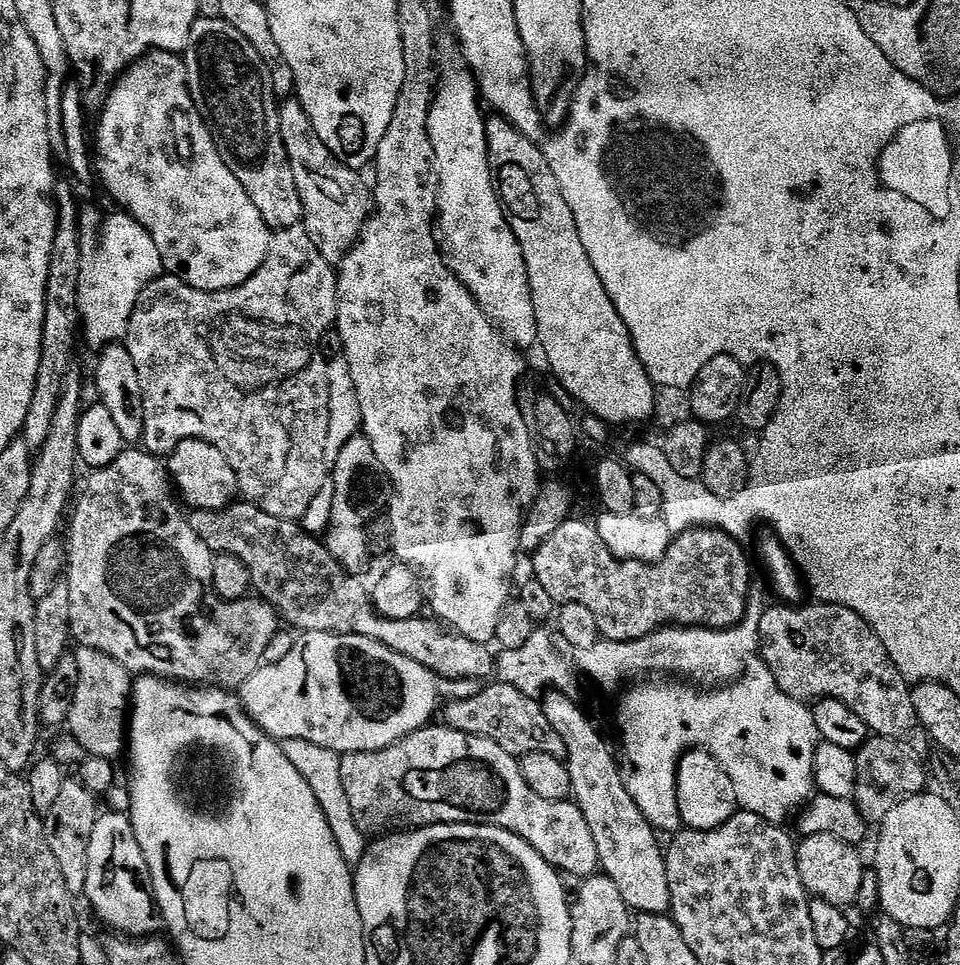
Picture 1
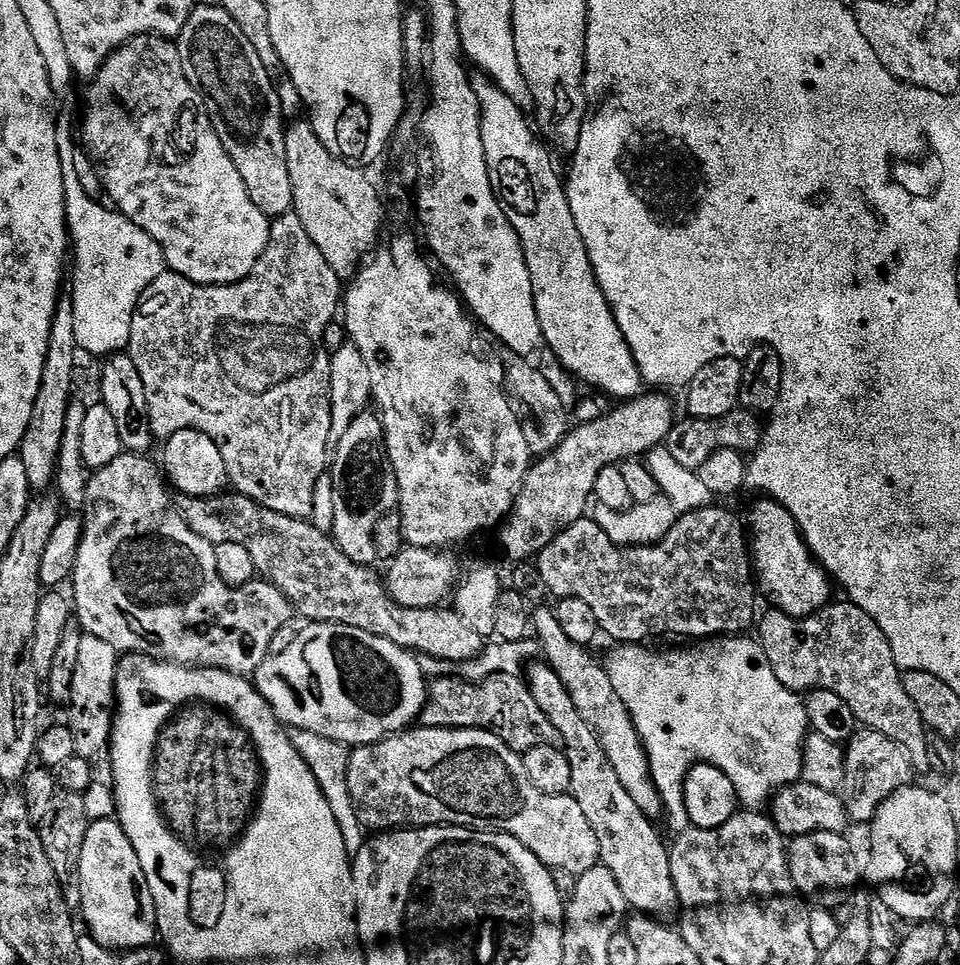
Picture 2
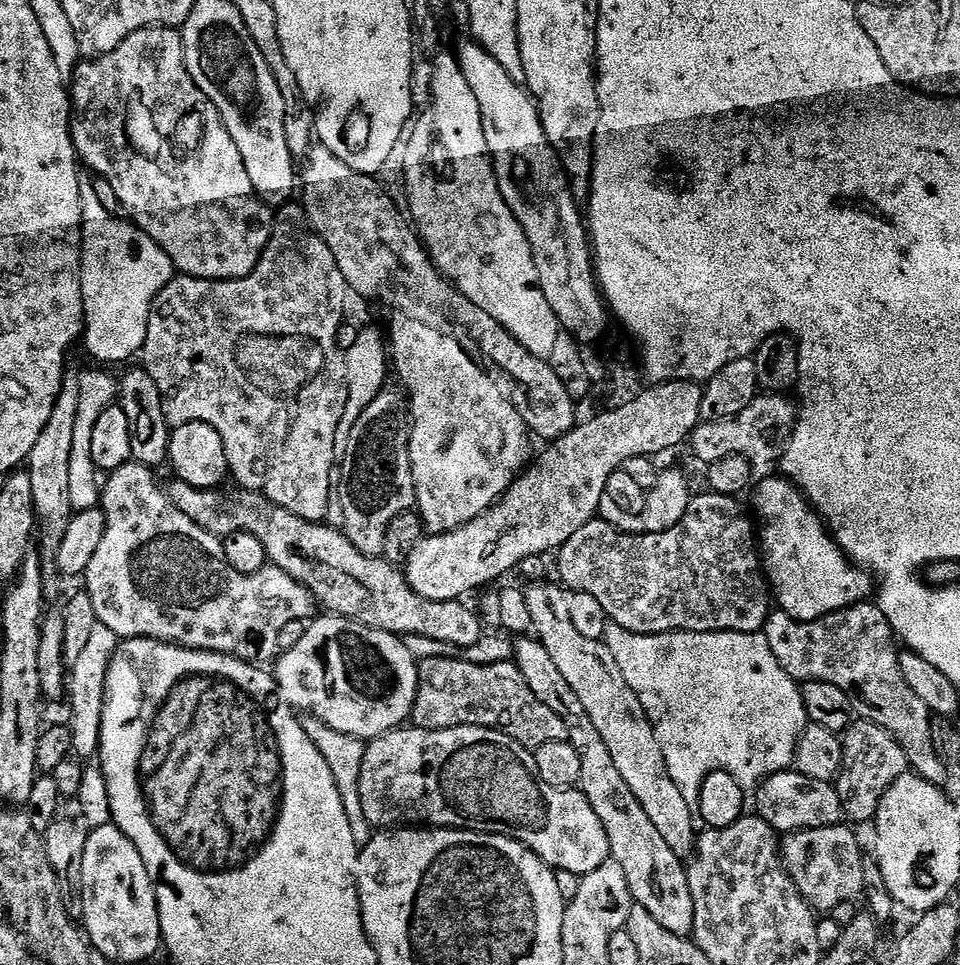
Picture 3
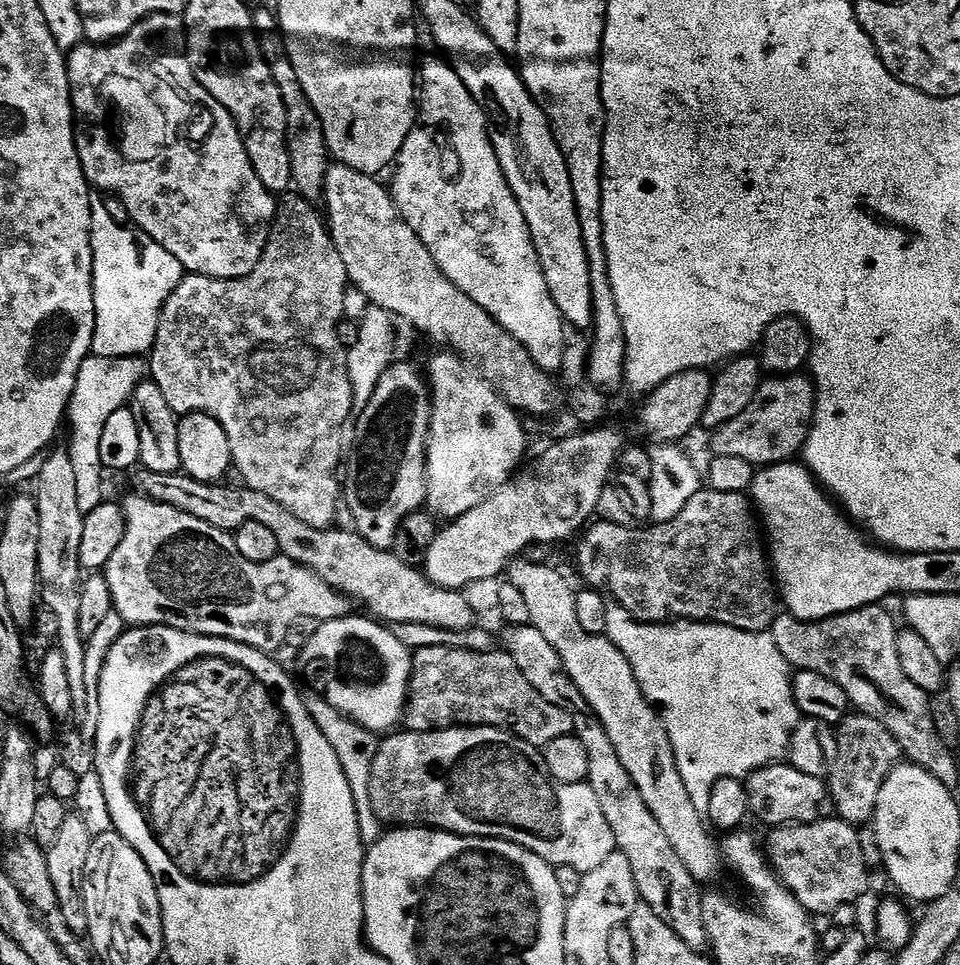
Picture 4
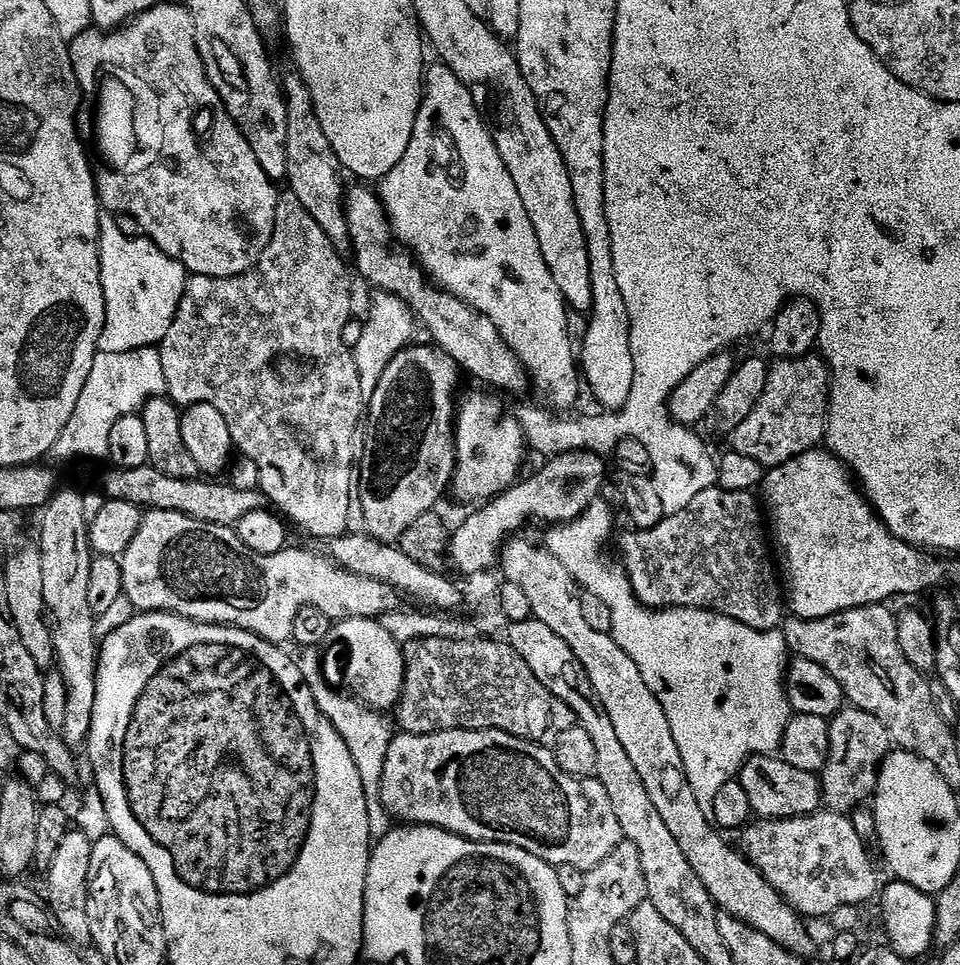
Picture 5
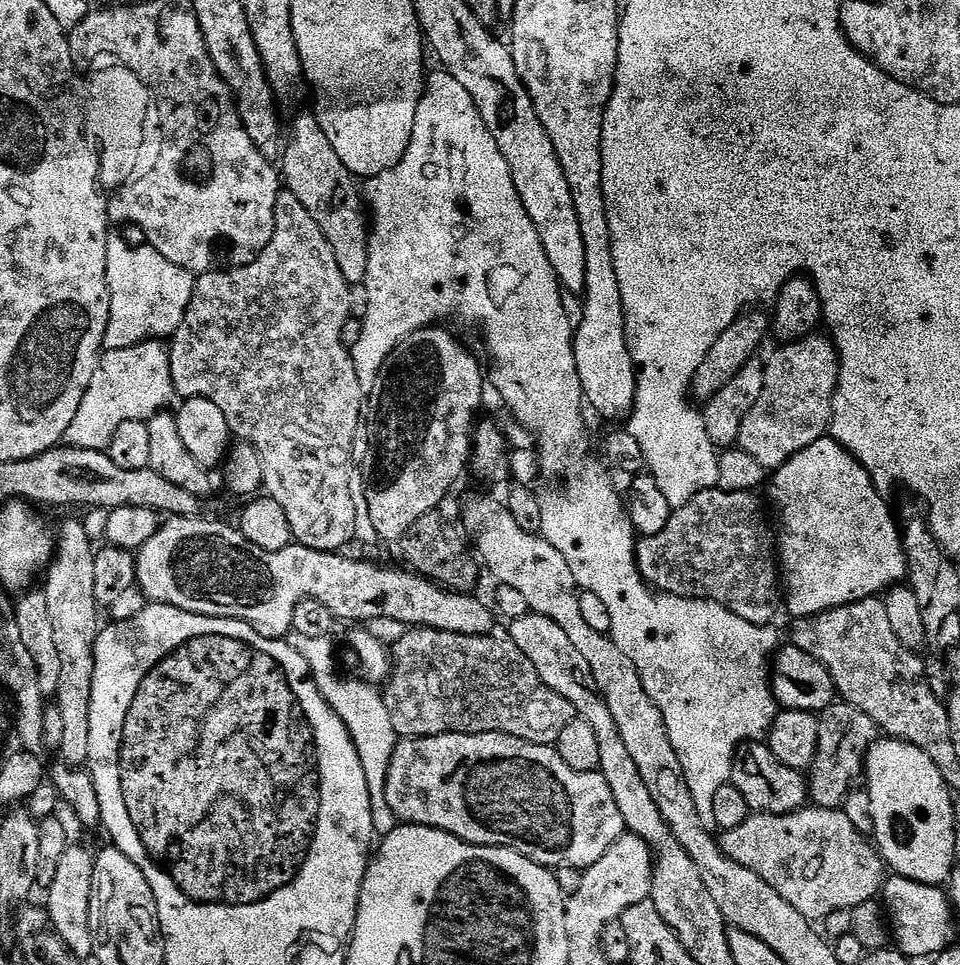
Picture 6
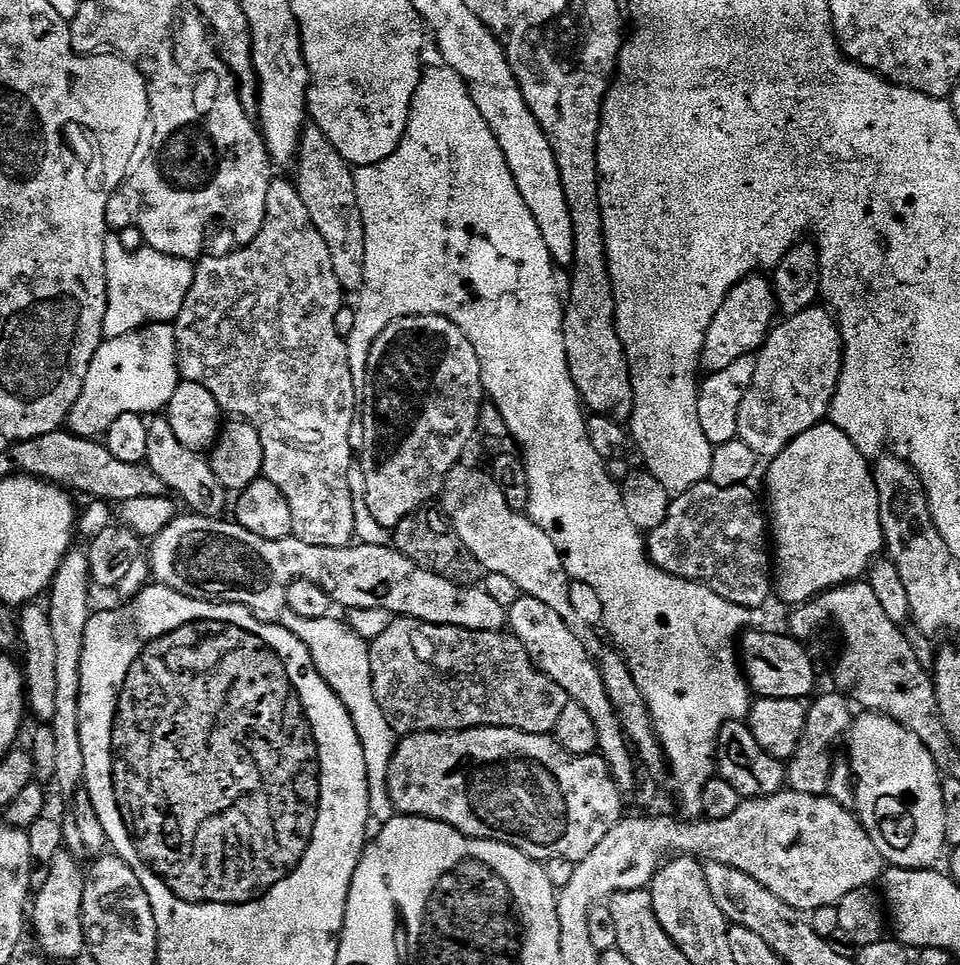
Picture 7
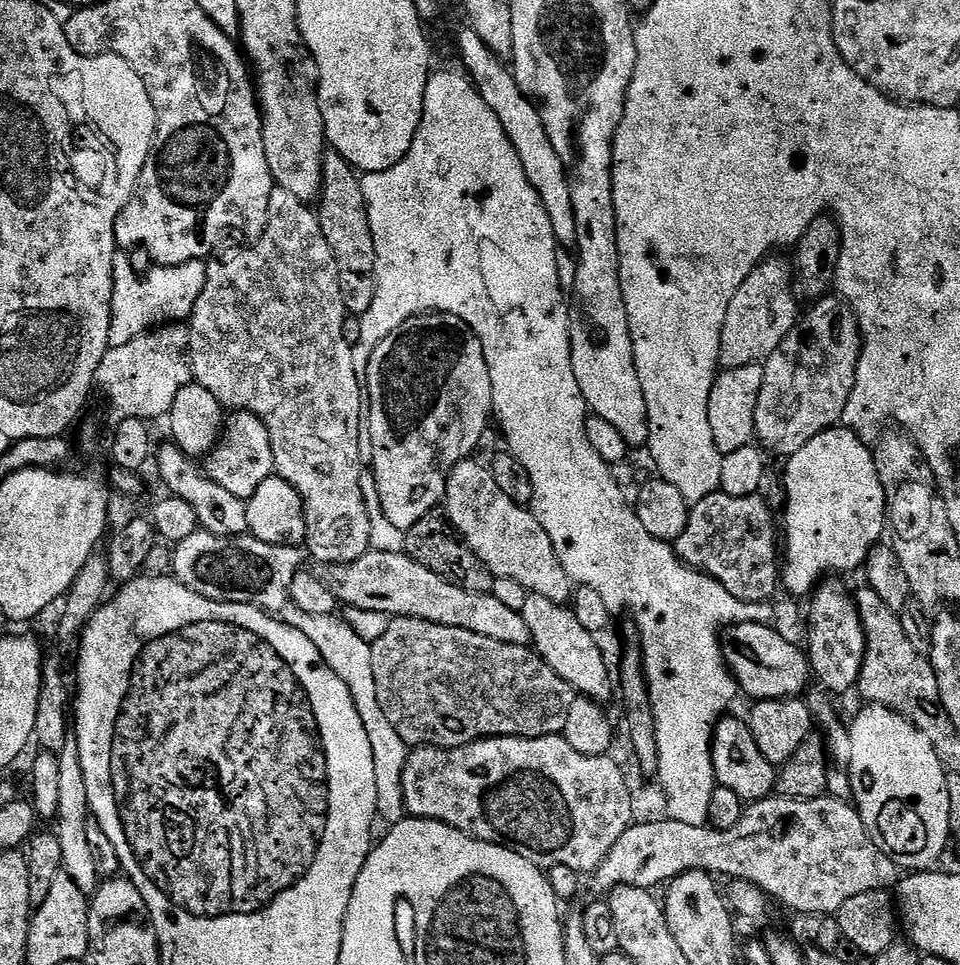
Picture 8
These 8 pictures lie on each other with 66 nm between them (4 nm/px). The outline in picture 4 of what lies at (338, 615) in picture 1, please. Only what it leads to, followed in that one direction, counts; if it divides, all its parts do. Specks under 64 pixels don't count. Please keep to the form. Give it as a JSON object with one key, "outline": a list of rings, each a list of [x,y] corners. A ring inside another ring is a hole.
{"outline":[[[140,470],[136,474],[136,484],[140,487],[137,489],[143,495],[154,502],[174,506],[174,510],[182,510],[194,518],[202,518],[202,522],[210,522],[210,526],[223,532],[232,532],[246,522],[262,522],[262,526],[278,538],[283,555],[289,556],[295,564],[316,572],[318,578],[348,597],[349,601],[361,600],[369,608],[367,611],[385,625],[425,624],[455,632],[473,627],[472,604],[464,597],[463,591],[432,584],[419,567],[403,564],[395,552],[387,548],[370,546],[370,542],[363,540],[354,530],[339,532],[336,526],[306,526],[306,522],[302,522],[302,518],[294,518],[286,506],[247,486],[227,488],[224,482],[198,482],[185,476],[183,471],[158,474]]]}

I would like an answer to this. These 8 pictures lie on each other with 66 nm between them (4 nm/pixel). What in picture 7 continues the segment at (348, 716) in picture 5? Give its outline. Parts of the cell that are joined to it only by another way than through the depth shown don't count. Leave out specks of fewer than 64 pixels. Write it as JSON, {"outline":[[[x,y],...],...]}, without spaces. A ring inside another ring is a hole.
{"outline":[[[295,614],[289,618],[291,620],[287,621],[286,626],[307,646],[311,652],[312,660],[315,662],[316,669],[319,670],[327,684],[336,691],[336,695],[343,700],[349,712],[352,713],[352,721],[356,727],[358,738],[362,742],[362,750],[366,758],[368,784],[371,790],[372,820],[375,823],[378,822],[377,825],[380,826],[389,824],[394,819],[394,805],[389,791],[389,781],[392,761],[398,747],[398,736],[397,733],[393,732],[392,727],[388,725],[388,719],[382,710],[376,694],[376,687],[374,685],[374,660],[373,657],[372,660],[370,658],[371,645],[369,641],[362,639],[360,635],[344,622],[323,622],[318,619],[302,619]]]}

